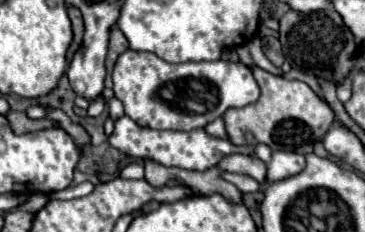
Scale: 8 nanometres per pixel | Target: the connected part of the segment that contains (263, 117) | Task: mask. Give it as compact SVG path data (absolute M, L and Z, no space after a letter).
M254 66L254 78L262 90L260 98L254 104L244 108L230 108L224 114L224 124L228 132L228 140L234 146L252 146L252 144L268 144L272 150L290 150L298 154L310 154L314 142L322 140L328 128L334 122L332 108L320 100L308 84L300 80L276 78L274 74Z

